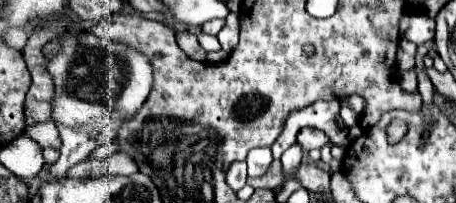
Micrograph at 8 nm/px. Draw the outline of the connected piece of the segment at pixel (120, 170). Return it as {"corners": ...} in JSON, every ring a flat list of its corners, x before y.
{"corners":[[115,151,107,159,103,159,101,163,105,165,107,173,115,173,115,175,131,175,137,171,135,161,131,161,131,157,127,153,121,153,121,151]]}

